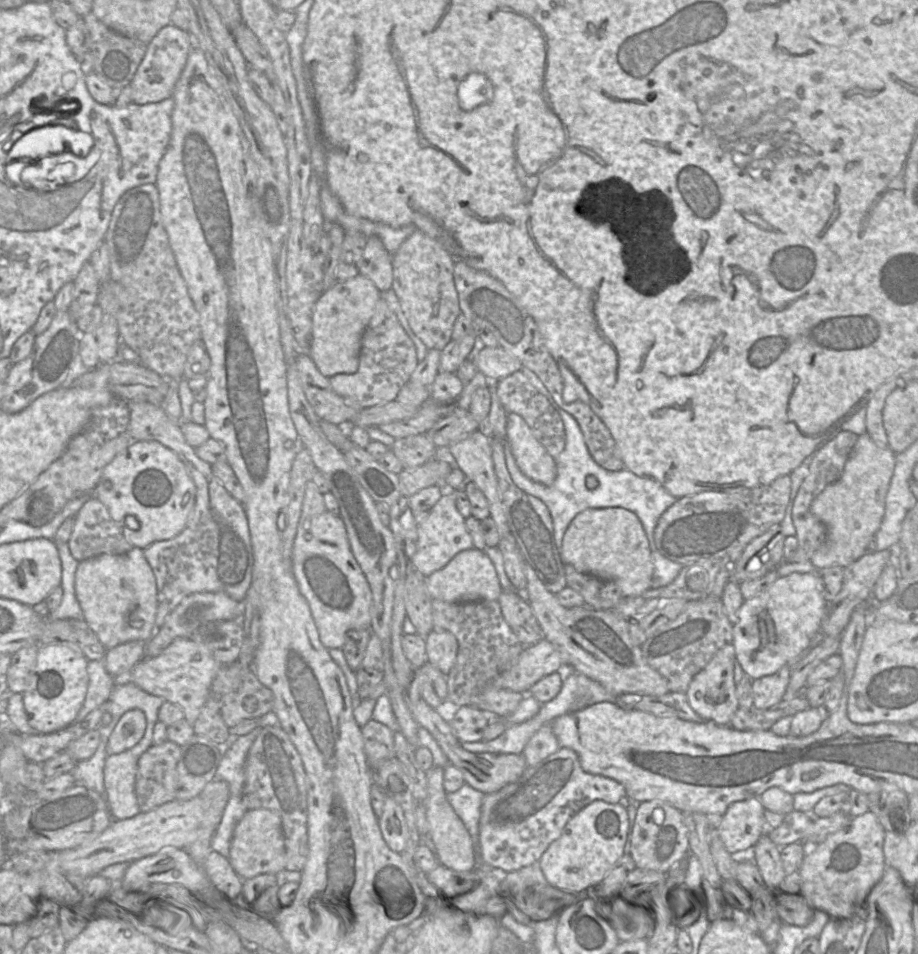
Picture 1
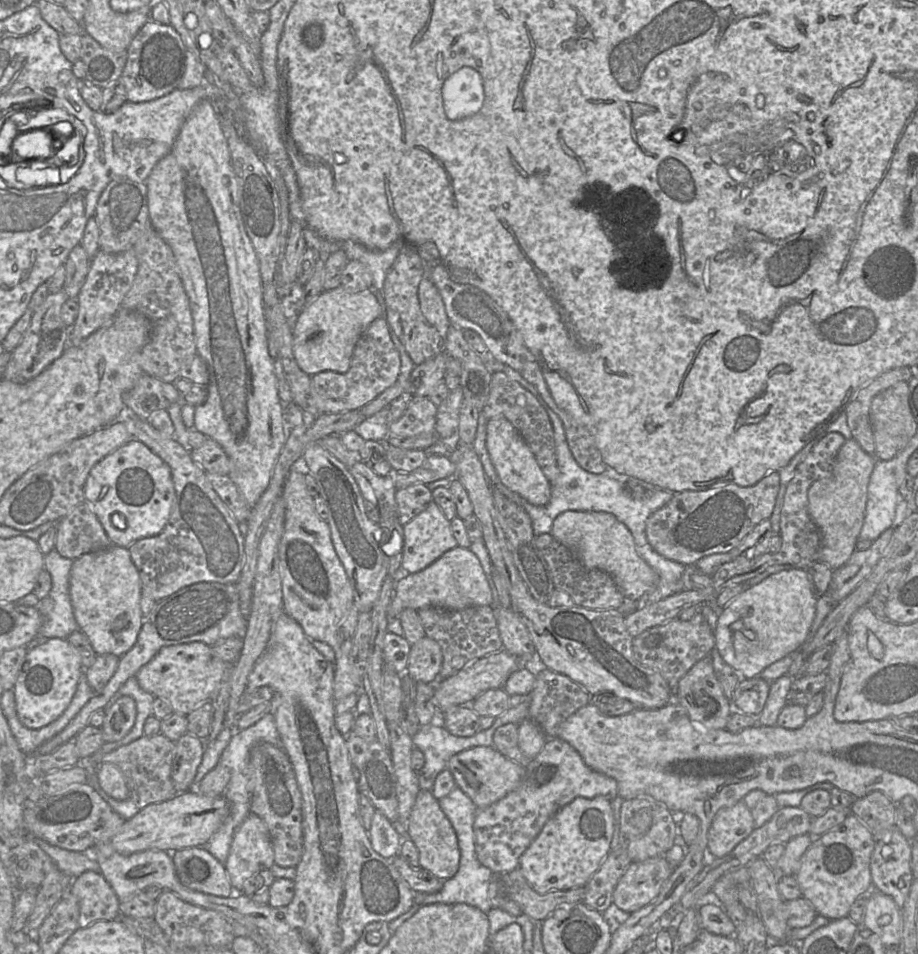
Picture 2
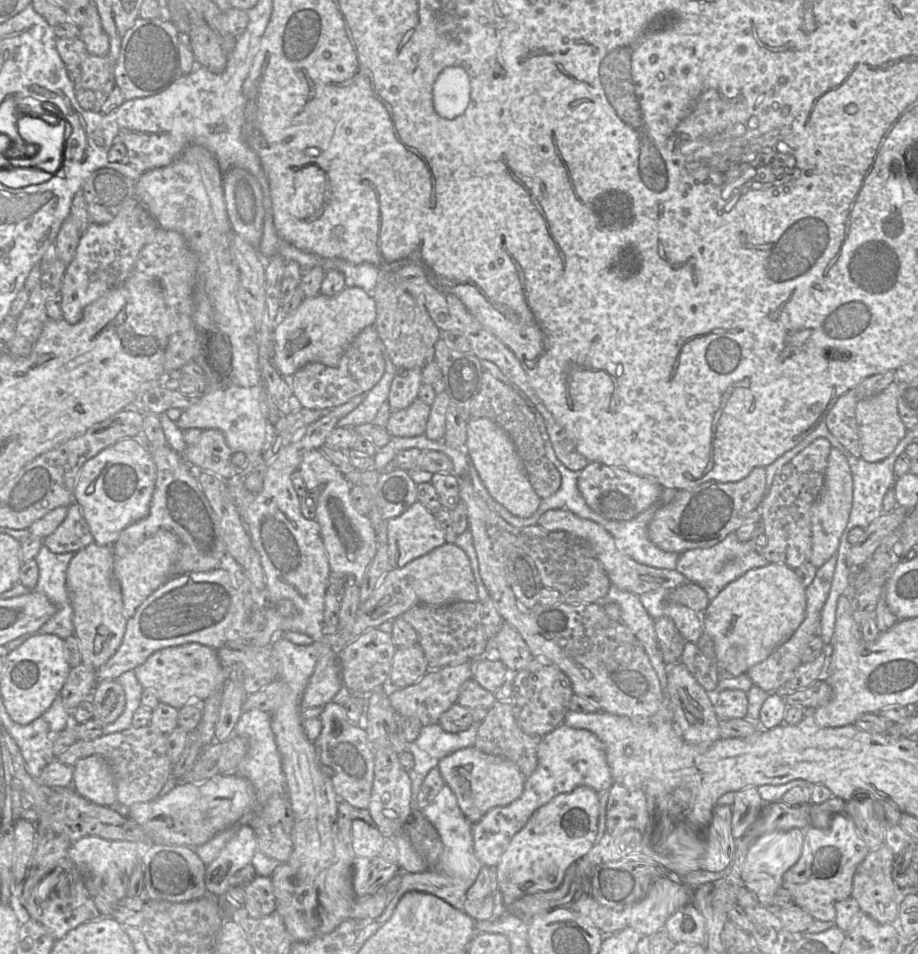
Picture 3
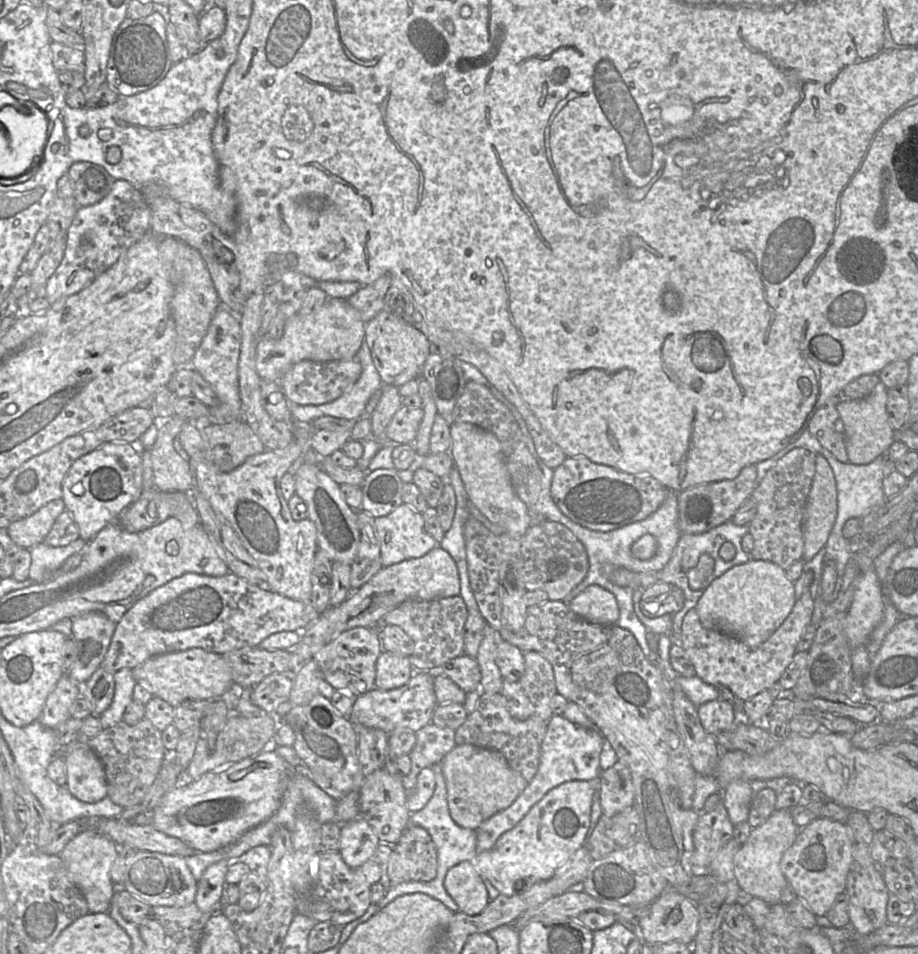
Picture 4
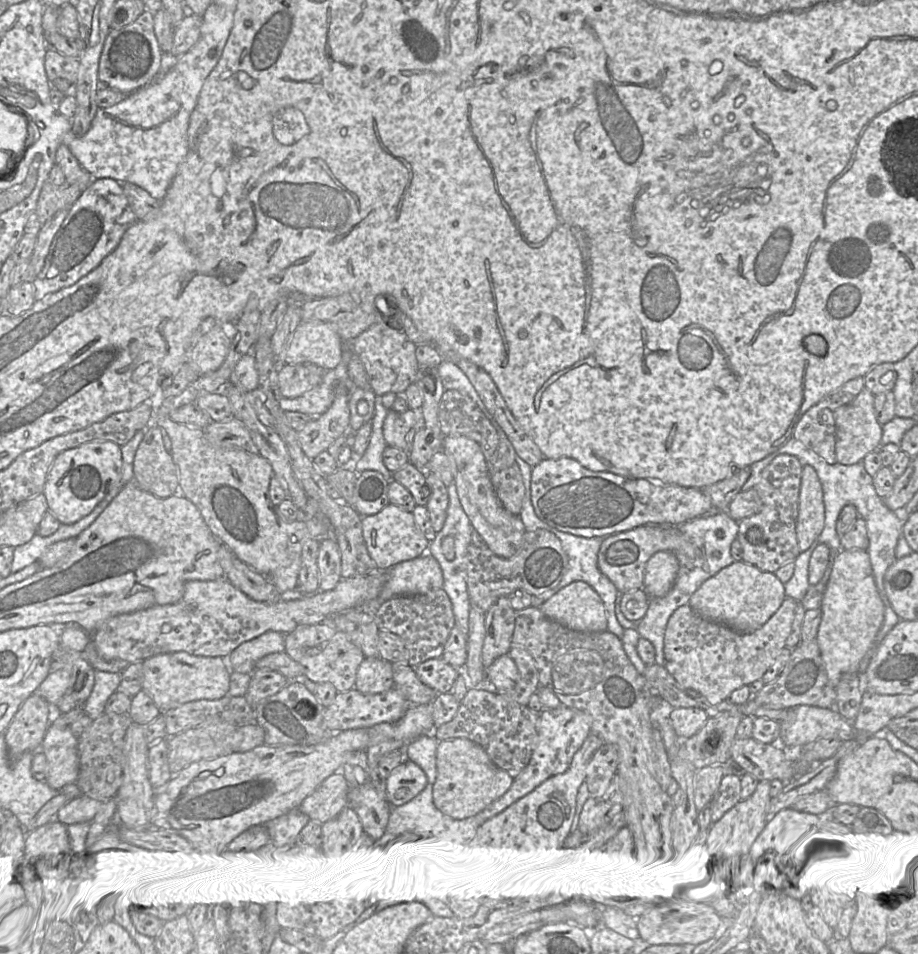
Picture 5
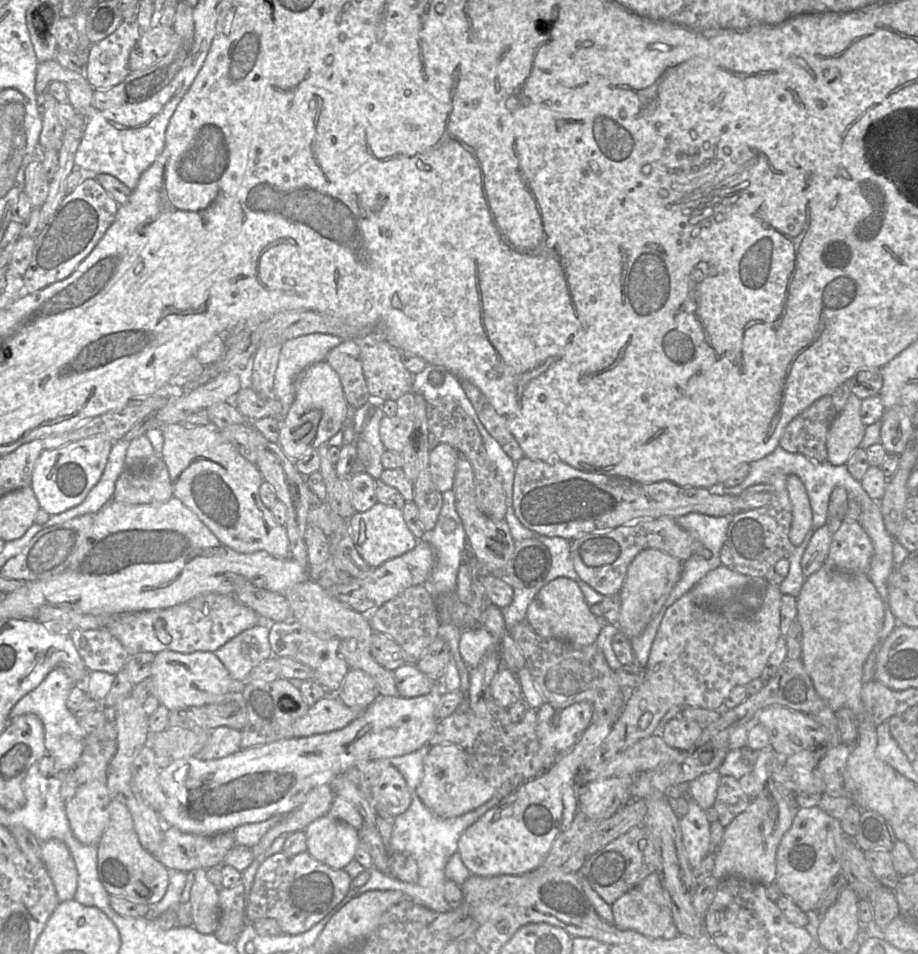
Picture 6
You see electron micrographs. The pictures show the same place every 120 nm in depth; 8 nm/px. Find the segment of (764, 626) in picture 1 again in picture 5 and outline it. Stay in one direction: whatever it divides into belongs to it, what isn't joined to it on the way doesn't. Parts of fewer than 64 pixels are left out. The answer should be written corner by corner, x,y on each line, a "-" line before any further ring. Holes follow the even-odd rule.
735,561
707,579
694,592
689,604
709,620
751,633
760,629
777,612
785,598
785,584
775,573
762,571
744,561

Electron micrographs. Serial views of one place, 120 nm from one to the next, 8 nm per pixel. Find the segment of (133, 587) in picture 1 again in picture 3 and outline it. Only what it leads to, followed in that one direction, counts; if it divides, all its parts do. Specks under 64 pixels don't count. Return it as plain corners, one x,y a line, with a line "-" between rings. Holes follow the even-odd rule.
95,543
76,552
66,571
66,587
73,609
74,636
78,639
82,664
98,670
117,651
126,630
121,586
113,570
114,548

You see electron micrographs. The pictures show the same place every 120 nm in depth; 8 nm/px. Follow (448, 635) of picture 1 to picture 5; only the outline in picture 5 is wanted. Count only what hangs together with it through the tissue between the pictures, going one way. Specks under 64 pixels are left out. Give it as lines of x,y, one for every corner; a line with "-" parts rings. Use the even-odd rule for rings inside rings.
381,657
365,658
357,670
354,689
364,694
380,694
392,688
392,663

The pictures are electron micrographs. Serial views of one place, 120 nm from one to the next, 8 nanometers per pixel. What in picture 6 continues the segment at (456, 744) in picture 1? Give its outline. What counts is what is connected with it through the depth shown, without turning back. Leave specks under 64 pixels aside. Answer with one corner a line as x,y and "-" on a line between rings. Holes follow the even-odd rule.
442,743
431,746
424,758
424,775
416,794
434,815
448,819
466,814
491,800
497,789
478,776
466,753
457,745

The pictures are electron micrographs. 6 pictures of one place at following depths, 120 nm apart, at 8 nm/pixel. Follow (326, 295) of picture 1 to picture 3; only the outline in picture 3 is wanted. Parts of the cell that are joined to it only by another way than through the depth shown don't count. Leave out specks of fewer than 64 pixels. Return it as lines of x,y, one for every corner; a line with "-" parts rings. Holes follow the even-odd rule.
346,287
334,296
319,294
306,298
295,312
279,320
274,329
273,365
289,378
308,363
337,366
346,348
377,316
373,292
359,287

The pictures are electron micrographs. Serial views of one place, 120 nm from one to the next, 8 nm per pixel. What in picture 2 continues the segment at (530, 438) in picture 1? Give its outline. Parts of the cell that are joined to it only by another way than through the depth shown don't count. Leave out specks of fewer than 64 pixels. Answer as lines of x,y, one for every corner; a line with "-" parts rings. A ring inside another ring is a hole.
506,418
487,421
486,449
500,482
534,506
545,506
551,496
551,484
518,430

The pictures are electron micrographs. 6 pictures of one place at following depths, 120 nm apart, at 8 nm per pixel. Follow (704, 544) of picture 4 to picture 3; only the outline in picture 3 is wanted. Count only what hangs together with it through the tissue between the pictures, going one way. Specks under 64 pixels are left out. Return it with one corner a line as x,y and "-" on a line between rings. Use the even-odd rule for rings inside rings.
735,532
710,548
695,548
679,554
676,571
683,574
688,582
699,585
706,596
715,598
729,583
751,569
760,568
770,563
754,548
754,541
740,542

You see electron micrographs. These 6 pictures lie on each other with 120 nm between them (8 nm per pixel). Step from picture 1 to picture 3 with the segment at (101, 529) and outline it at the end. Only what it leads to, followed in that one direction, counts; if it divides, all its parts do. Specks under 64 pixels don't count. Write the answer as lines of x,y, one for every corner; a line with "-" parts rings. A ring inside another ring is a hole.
77,503
68,507
63,522
43,539
43,545
56,554
69,552
75,554
92,543
93,535

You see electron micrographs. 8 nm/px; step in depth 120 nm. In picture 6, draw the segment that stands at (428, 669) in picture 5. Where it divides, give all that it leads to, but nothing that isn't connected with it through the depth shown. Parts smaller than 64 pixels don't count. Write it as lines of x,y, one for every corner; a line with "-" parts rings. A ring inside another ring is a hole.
403,664
393,670
398,694
405,698
415,698
429,694
437,682
421,672
416,664

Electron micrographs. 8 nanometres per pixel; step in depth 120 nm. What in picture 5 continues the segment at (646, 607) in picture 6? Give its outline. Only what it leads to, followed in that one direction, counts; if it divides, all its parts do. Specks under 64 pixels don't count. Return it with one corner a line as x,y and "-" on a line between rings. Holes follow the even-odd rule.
658,551
646,564
642,589
650,599
661,598
673,587
678,571
676,555
670,551

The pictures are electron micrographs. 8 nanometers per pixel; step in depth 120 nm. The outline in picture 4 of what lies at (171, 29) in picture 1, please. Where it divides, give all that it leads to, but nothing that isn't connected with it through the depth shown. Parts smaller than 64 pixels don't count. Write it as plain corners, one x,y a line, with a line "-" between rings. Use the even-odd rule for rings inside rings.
159,12
140,19
125,18
114,34
106,69
107,83
120,97
131,96
156,86
174,62
166,36
167,18

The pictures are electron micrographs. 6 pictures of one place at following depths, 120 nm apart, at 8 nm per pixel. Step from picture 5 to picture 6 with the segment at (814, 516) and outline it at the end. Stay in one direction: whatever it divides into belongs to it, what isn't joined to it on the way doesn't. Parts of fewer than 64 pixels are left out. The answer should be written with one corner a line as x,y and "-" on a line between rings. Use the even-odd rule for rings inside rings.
797,475
787,476
787,490
792,505
789,537
792,544
798,547
813,526
813,513
806,488

